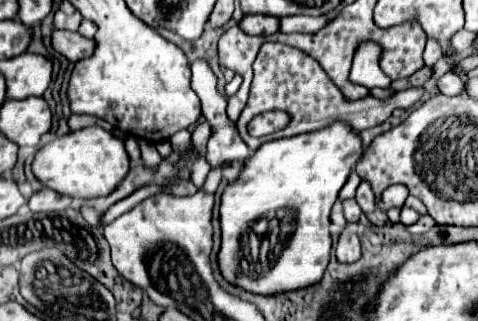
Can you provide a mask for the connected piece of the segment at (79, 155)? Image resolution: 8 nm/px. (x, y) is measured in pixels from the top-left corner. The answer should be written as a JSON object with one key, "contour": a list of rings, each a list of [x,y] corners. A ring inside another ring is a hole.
{"contour":[[[86,127],[56,137],[48,145],[40,147],[32,163],[32,173],[44,187],[54,189],[60,195],[78,199],[102,197],[106,193],[112,193],[122,177],[126,177],[128,153],[124,149],[124,143],[116,139],[110,131],[102,127]]]}

